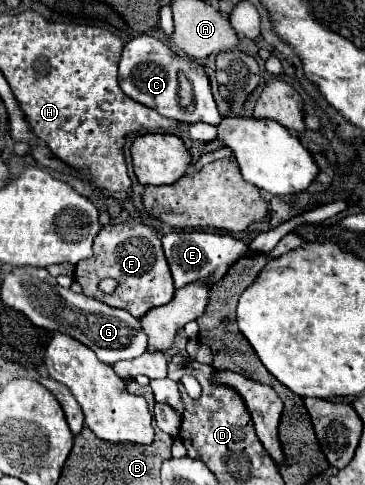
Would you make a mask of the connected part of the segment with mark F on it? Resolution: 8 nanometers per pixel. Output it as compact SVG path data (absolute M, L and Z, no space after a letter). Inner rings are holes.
M136 222L102 226L94 238L94 256L76 264L74 280L80 282L84 294L94 296L108 306L128 310L134 318L144 316L156 306L164 306L172 300L176 290L156 228ZM104 278L114 278L118 282L112 294L104 294L100 290L100 282Z

